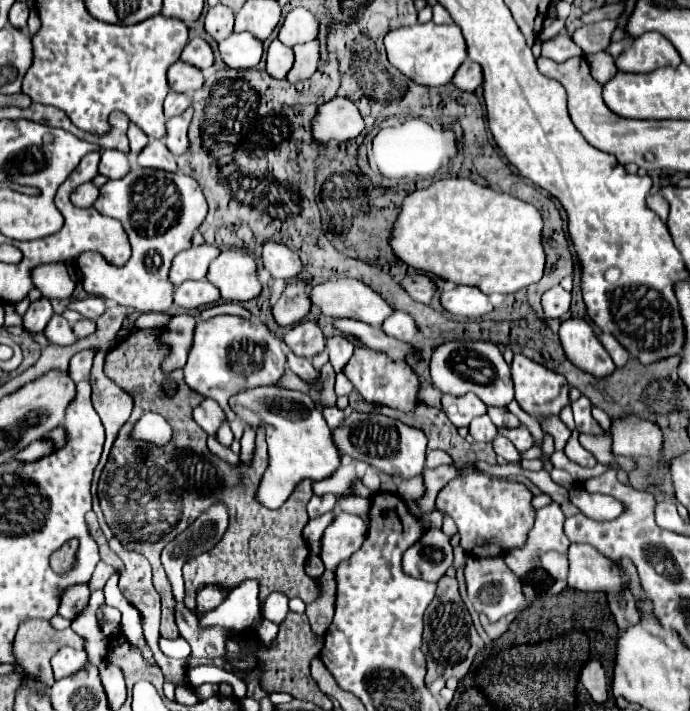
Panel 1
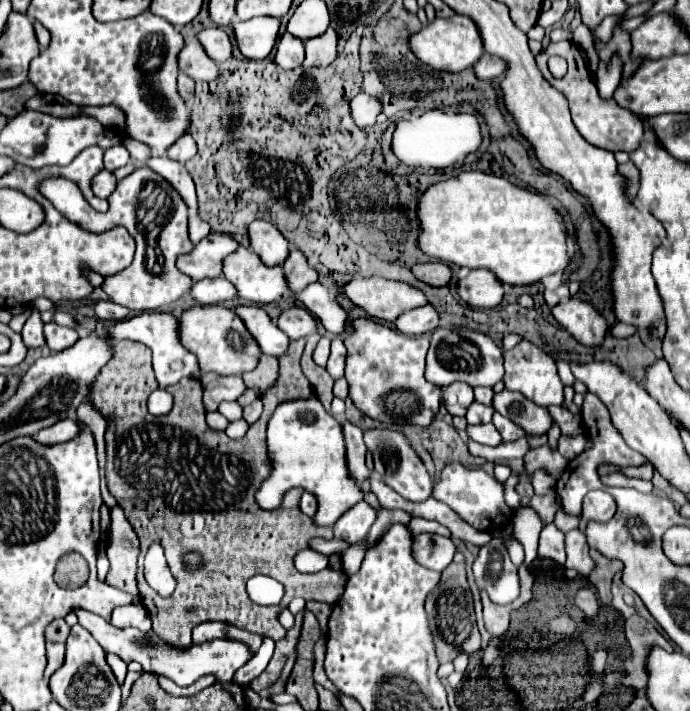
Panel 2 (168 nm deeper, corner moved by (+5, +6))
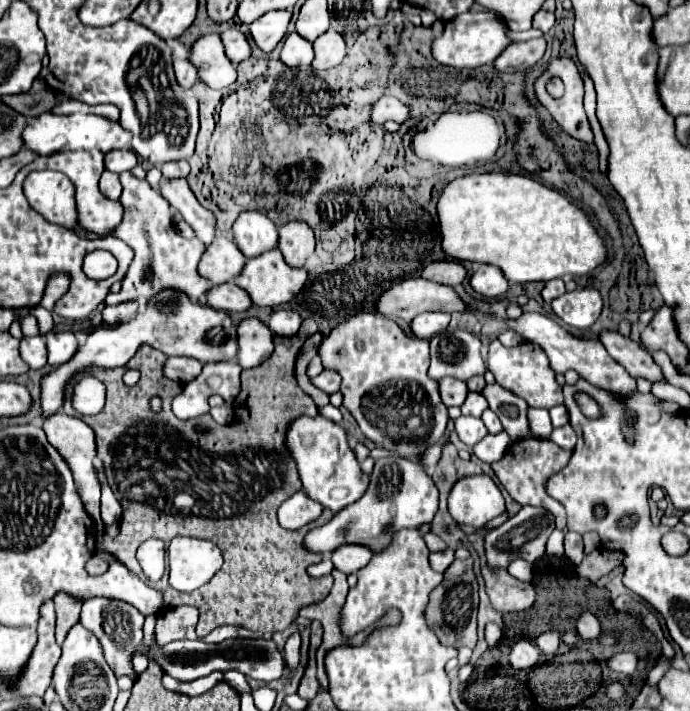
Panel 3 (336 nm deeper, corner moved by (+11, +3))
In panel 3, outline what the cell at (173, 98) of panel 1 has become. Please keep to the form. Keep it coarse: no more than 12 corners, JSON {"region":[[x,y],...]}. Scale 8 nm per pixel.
{"region":[[187,59],[173,63],[177,83],[191,89],[197,81],[197,69]]}

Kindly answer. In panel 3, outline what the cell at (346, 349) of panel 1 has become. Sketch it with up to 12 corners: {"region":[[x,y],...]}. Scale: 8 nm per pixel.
{"region":[[325,369],[313,377],[315,387],[325,393],[339,391],[341,375]]}

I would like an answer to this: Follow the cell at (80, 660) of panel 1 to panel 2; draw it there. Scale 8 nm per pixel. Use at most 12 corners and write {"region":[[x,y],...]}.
{"region":[[47,642],[47,668],[49,678],[61,668],[65,658],[65,644]]}

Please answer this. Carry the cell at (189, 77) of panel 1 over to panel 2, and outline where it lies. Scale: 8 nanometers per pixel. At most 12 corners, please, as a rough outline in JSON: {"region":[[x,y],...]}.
{"region":[[197,38],[179,52],[179,70],[193,80],[219,78],[219,66]]}

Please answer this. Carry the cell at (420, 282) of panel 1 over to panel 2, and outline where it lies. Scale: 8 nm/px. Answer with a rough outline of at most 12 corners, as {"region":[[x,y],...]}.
{"region":[[443,262],[415,264],[413,274],[427,284],[445,286],[451,268]]}

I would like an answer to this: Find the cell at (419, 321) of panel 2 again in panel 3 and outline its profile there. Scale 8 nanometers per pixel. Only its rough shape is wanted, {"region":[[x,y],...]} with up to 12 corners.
{"region":[[421,313],[409,323],[419,339],[431,339],[449,325],[449,313]]}

